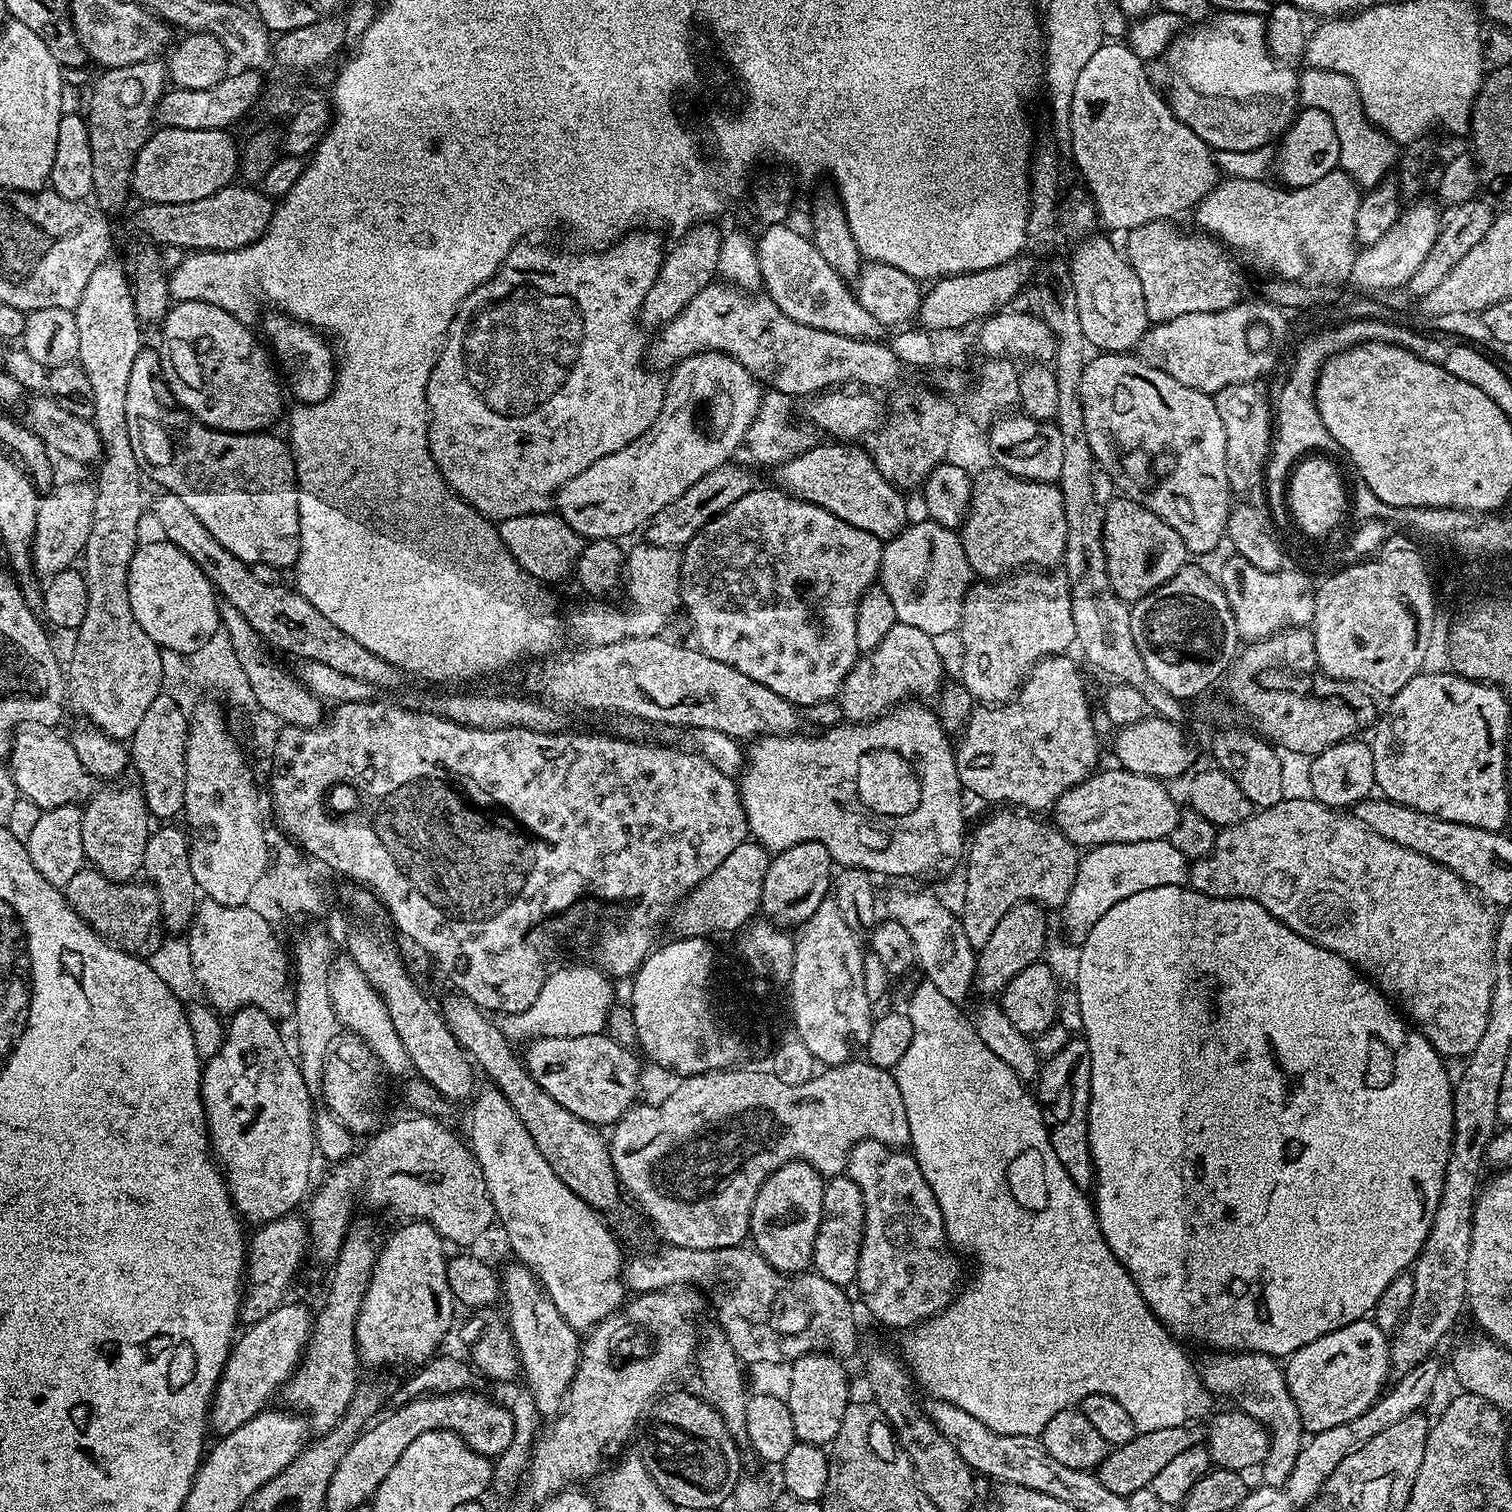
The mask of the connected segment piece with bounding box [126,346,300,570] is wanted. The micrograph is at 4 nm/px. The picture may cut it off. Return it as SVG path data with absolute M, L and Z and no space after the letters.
M141 347L138 358L130 370L130 382L126 382L126 426L130 430L130 446L134 446L134 458L139 462L143 475L148 476L163 491L178 494L190 510L194 510L198 522L234 554L249 566L266 566L275 570L291 569L300 553L300 519L298 518L298 486L296 463L292 449L283 439L271 436L271 431L219 432L196 419L176 403L174 394L164 379L164 365L155 347Z

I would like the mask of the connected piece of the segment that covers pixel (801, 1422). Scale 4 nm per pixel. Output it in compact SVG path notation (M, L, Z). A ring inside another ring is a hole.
M826 1352L805 1354L789 1365L789 1392L784 1399L794 1421L794 1432L799 1443L829 1445L837 1436L849 1403L850 1378L835 1355Z

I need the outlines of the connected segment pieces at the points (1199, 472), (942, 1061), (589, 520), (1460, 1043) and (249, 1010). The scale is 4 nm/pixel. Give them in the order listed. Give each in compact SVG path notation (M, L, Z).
M1106 352L1094 355L1085 363L1081 374L1080 402L1084 411L1084 432L1088 441L1092 458L1097 465L1111 470L1129 488L1131 495L1150 509L1154 514L1161 516L1169 526L1176 531L1184 540L1184 545L1188 547L1189 553L1208 552L1219 540L1223 541L1228 527L1228 510L1230 507L1230 489L1228 486L1228 474L1226 472L1226 431L1222 424L1222 418L1218 414L1218 406L1215 399L1209 393L1200 392L1190 386L1183 385L1176 381L1170 374L1163 373L1147 363L1144 358L1136 354L1125 354L1122 352Z
M921 979L920 985L913 990L908 996L908 1005L906 1005L906 1011L910 1018L910 1026L912 1027L912 1037L910 1038L910 1046L906 1046L906 1054L902 1054L902 1058L896 1063L894 1069L894 1075L898 1082L898 1090L902 1090L902 1102L906 1102L906 1122L910 1122L910 1138L912 1143L910 1145L910 1151L915 1156L918 1166L922 1170L922 1174L926 1178L926 1182L930 1186L930 1190L934 1194L934 1198L938 1202L938 1206L942 1210L942 1222L944 1223L944 1233L948 1235L948 1242L952 1245L953 1249L959 1250L961 1253L969 1252L970 1255L976 1259L976 1273L972 1276L972 1281L968 1285L965 1283L963 1287L957 1291L955 1297L945 1308L941 1309L935 1316L929 1317L928 1320L921 1321L920 1324L912 1326L903 1333L904 1341L901 1342L899 1351L902 1353L902 1359L905 1364L908 1365L913 1381L921 1389L925 1388L929 1397L936 1397L938 1399L945 1400L948 1403L953 1403L954 1406L961 1407L962 1410L967 1414L972 1414L974 1418L978 1418L978 1421L989 1427L990 1430L996 1431L998 1434L1004 1435L1024 1435L1039 1437L1044 1431L1046 1422L1050 1422L1050 1418L1054 1414L1062 1411L1063 1408L1071 1408L1079 1405L1081 1400L1085 1400L1090 1394L1106 1394L1112 1396L1114 1402L1120 1403L1125 1410L1130 1414L1130 1418L1134 1421L1137 1433L1169 1429L1170 1426L1182 1426L1184 1423L1190 1423L1192 1421L1199 1421L1204 1416L1209 1415L1208 1407L1211 1406L1212 1400L1214 1401L1213 1393L1208 1391L1201 1373L1192 1365L1192 1360L1179 1348L1181 1345L1178 1343L1177 1337L1173 1336L1167 1328L1164 1327L1161 1320L1156 1319L1156 1315L1150 1310L1150 1306L1142 1298L1142 1294L1138 1290L1138 1286L1134 1282L1134 1278L1126 1269L1122 1266L1122 1262L1118 1262L1118 1258L1114 1258L1114 1254L1110 1250L1110 1246L1106 1242L1106 1238L1102 1238L1102 1230L1098 1226L1096 1221L1096 1210L1095 1207L1090 1203L1086 1197L1085 1189L1079 1188L1072 1179L1070 1174L1066 1174L1066 1170L1062 1166L1062 1162L1058 1162L1058 1154L1054 1154L1054 1146L1050 1142L1048 1137L1048 1128L1044 1124L1044 1113L1039 1104L1036 1102L1035 1095L1031 1091L1028 1092L1026 1089L1025 1081L1020 1080L1015 1074L1014 1070L1010 1070L1010 1066L998 1058L998 1054L994 1054L994 1050L990 1050L990 1046L986 1046L986 1042L982 1042L982 1038L978 1038L975 1027L971 1023L968 1024L964 1021L964 1016L959 1012L957 1001L946 998L946 994L942 994L938 990L938 986L934 986L934 982L929 980Z
M697 350L684 357L671 369L664 390L664 405L658 418L634 442L614 450L614 454L606 454L598 458L586 470L570 482L560 487L554 497L554 508L558 515L581 537L588 540L616 540L620 536L628 536L632 531L643 529L652 517L674 502L698 478L710 474L718 466L729 463L736 451L742 448L747 438L747 430L759 412L762 397L762 385L752 376L742 362L725 352Z
M1285 798L1274 806L1253 811L1252 815L1244 820L1221 827L1215 833L1212 849L1205 856L1191 861L1188 884L1196 892L1207 896L1239 896L1241 900L1258 902L1275 920L1281 920L1286 927L1297 932L1302 938L1313 940L1318 946L1344 956L1351 964L1355 964L1397 1009L1402 1010L1409 1021L1419 1025L1424 1037L1434 1045L1442 1057L1466 1058L1482 1039L1482 1030L1486 1030L1488 1021L1494 979L1492 966L1492 943L1496 941L1494 916L1484 909L1485 901L1465 884L1461 876L1454 874L1446 865L1439 864L1406 846L1400 846L1398 842L1392 842L1390 838L1384 838L1382 834L1366 826L1354 814L1327 808L1326 805L1311 798L1305 798L1305 800Z
M251 1006L231 1013L224 1041L218 1054L202 1068L200 1097L204 1103L204 1121L208 1124L210 1151L228 1186L232 1205L249 1225L261 1226L295 1213L309 1195L308 1178L312 1170L314 1131L313 1093L302 1078L297 1057L280 1037L281 1025L261 1008Z

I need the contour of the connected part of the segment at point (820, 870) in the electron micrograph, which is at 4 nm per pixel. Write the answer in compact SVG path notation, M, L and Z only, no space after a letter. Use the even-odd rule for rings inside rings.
M800 840L781 849L768 861L766 878L762 882L759 911L781 926L803 924L829 895L833 871L834 861L822 842Z

